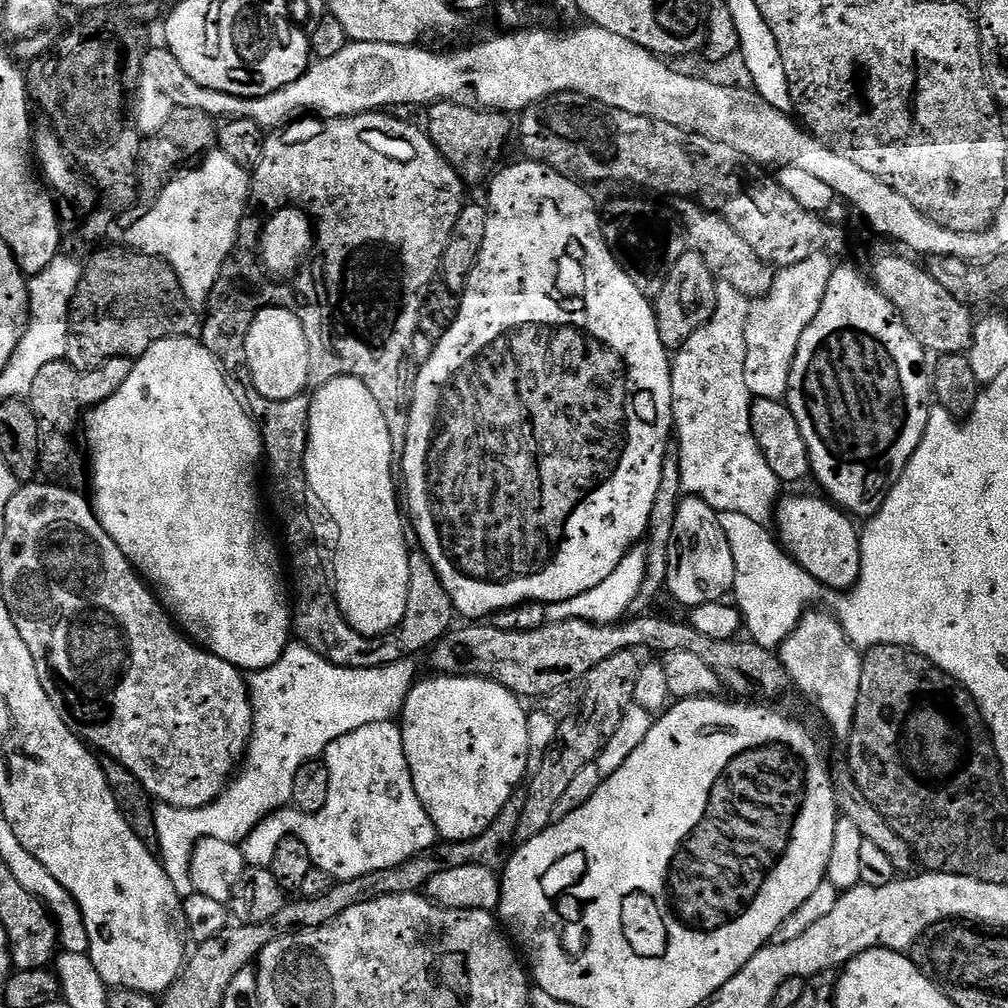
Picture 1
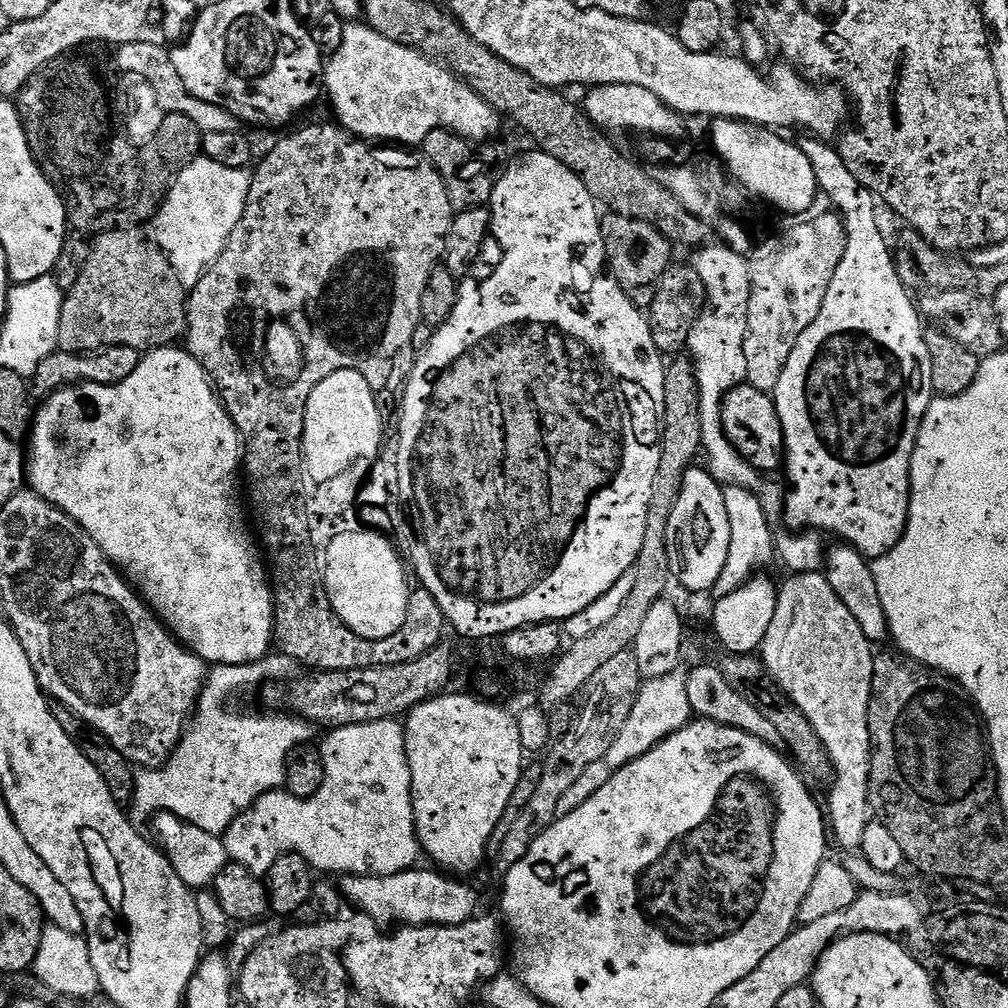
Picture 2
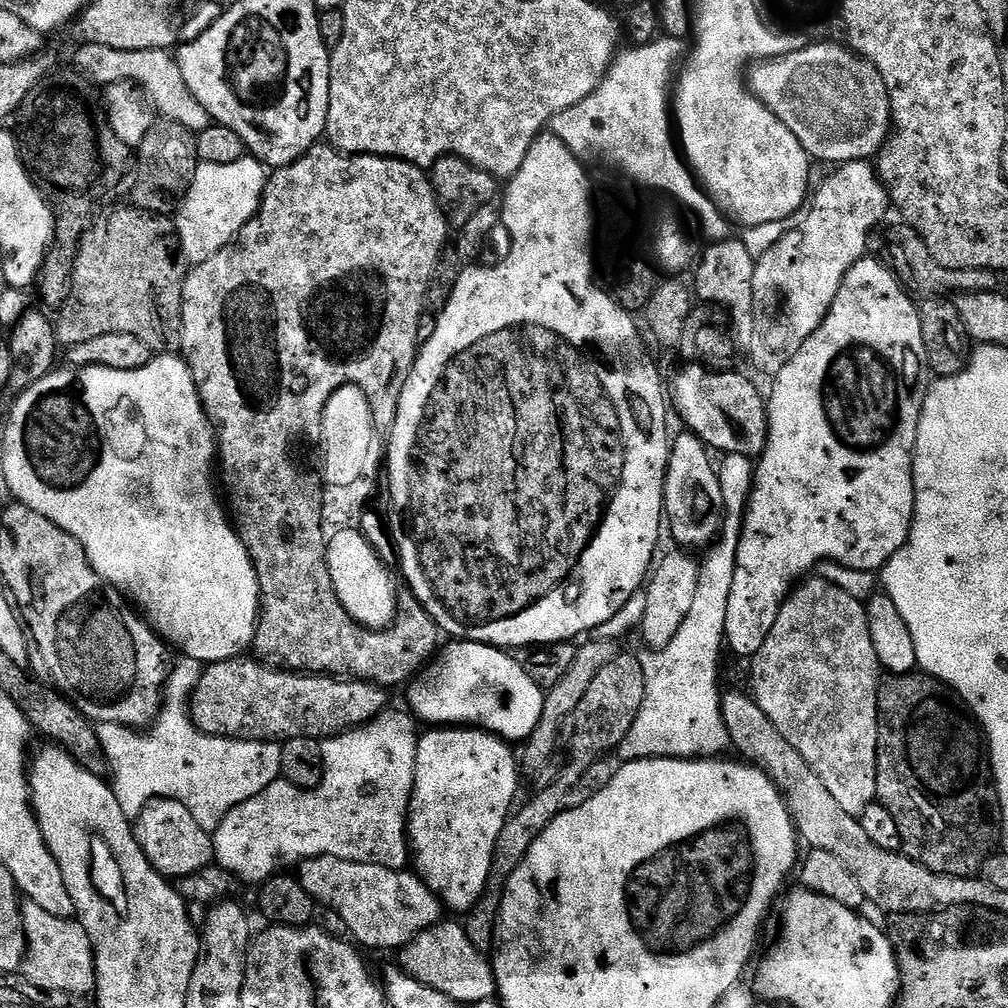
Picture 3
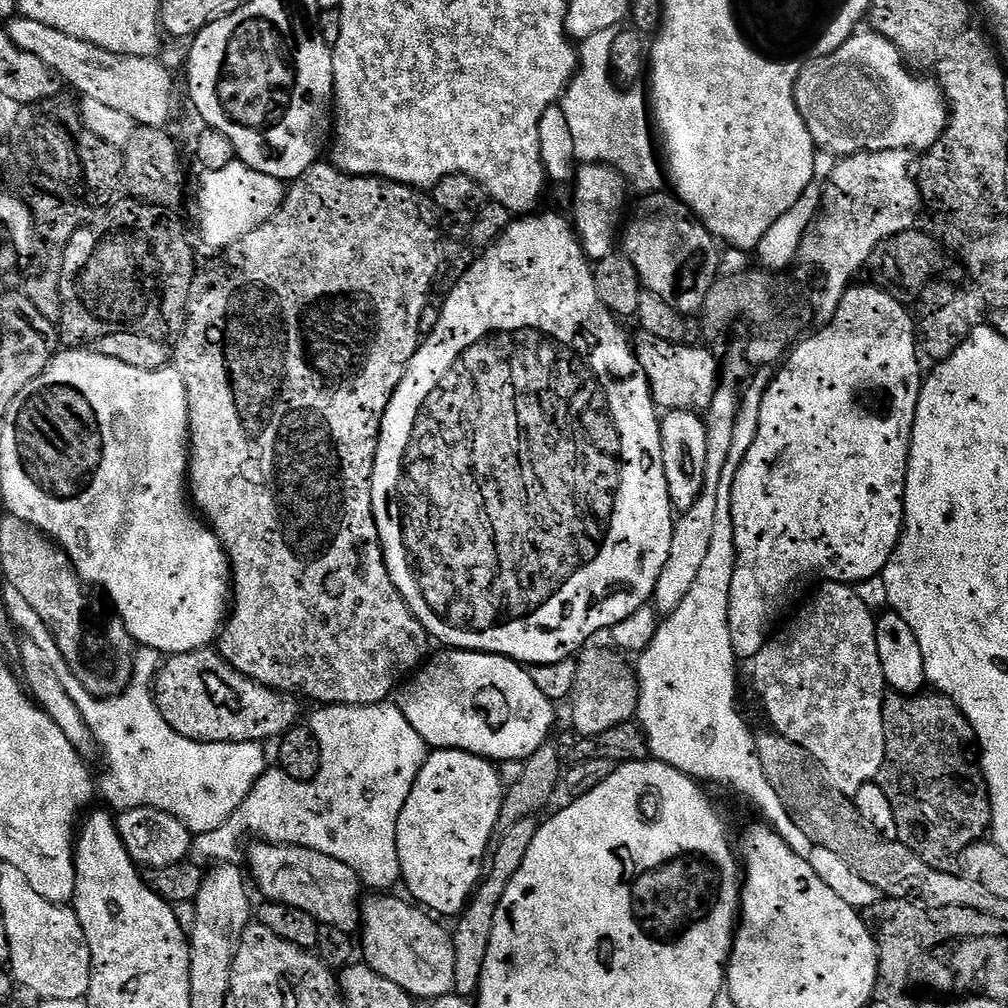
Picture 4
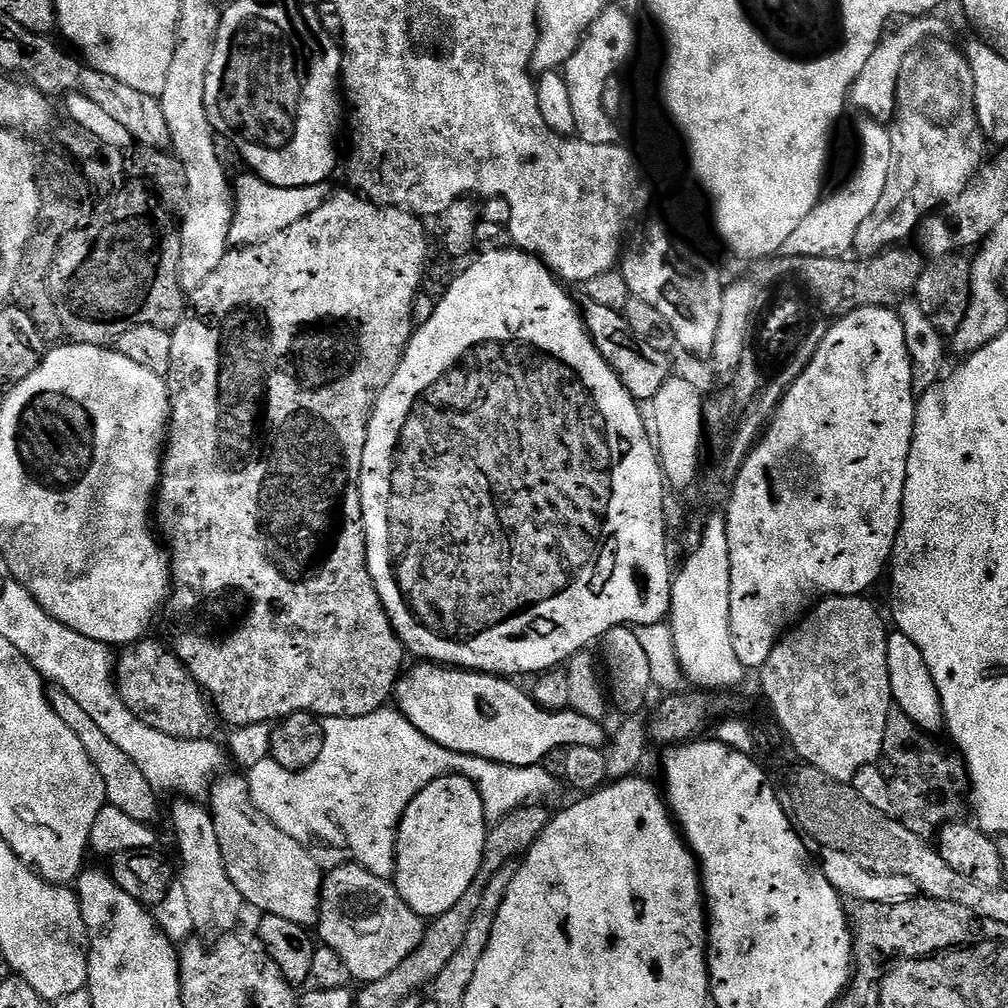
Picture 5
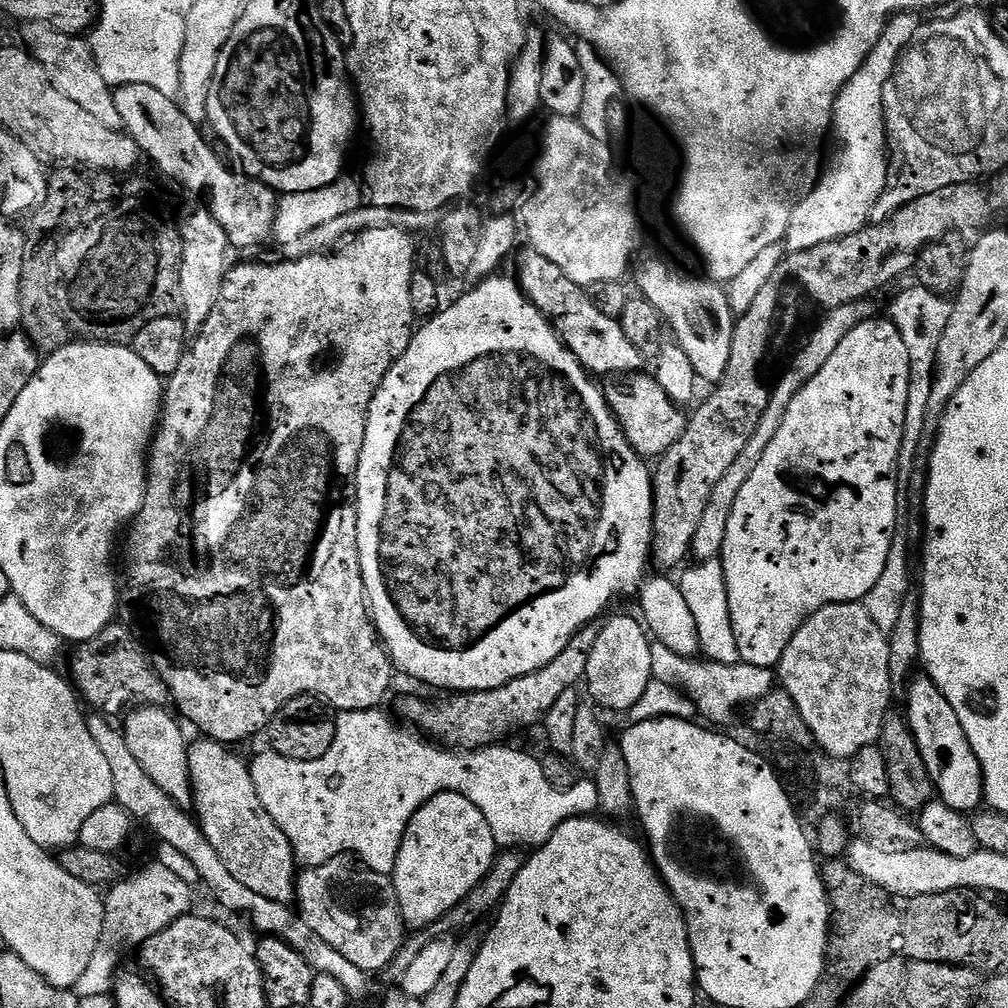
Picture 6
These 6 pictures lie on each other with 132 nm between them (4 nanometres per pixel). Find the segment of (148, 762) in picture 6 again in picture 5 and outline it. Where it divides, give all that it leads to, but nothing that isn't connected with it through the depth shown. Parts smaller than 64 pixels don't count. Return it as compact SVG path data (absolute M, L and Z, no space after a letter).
M192 798L173 800L176 801L172 804L172 832L176 835L176 848L180 851L178 883L190 898L196 932L201 937L212 936L211 938L235 933L236 923L246 911L246 905L242 894L238 894L238 886L234 886L234 882L230 882L230 874L226 874L226 862L222 858L211 811Z

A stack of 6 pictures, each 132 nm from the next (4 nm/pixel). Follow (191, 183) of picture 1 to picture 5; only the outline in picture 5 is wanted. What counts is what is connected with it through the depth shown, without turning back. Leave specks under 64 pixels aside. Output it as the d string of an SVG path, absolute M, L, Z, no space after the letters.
M247 174L234 180L234 207L232 209L232 225L229 227L227 243L232 246L261 244L264 240L274 238L282 230L294 226L302 218L306 218L322 202L328 199L330 192L324 184L315 184L305 188L279 188L268 184L255 174Z

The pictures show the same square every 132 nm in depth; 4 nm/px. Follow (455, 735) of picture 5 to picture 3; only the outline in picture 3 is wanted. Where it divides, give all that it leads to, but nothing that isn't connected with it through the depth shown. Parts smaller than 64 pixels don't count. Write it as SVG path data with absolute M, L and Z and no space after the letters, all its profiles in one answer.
M458 639L448 643L452 644L445 643L438 659L429 663L426 670L417 672L411 683L407 685L409 704L407 707L411 715L417 721L425 720L428 726L471 726L509 742L515 740L523 742L530 734L534 734L542 718L546 692L530 678L519 659L505 649L495 648L492 644Z

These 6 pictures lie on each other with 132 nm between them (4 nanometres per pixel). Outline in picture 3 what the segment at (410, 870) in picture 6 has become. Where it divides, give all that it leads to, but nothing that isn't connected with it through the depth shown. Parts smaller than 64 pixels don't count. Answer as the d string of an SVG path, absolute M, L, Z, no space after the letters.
M436 726L417 739L416 777L412 801L408 803L410 856L416 875L449 913L471 912L488 887L498 834L502 834L502 826L517 803L516 787L520 784L516 773L518 756L508 748L511 748L509 741L471 726Z

